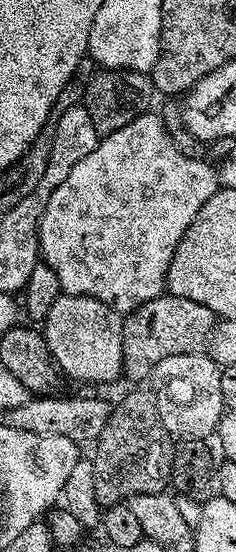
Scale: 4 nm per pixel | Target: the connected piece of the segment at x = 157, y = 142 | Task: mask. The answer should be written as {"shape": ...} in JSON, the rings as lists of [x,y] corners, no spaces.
{"shape":[[[152,114],[139,115],[130,125],[122,125],[122,129],[103,136],[94,153],[86,153],[70,169],[66,181],[50,193],[40,218],[40,259],[58,273],[61,292],[94,297],[121,313],[137,311],[146,301],[165,294],[170,261],[178,241],[182,241],[194,217],[198,217],[198,209],[220,187],[217,168],[207,158],[186,157],[173,133]]]}

